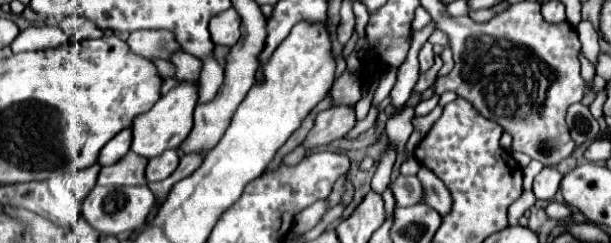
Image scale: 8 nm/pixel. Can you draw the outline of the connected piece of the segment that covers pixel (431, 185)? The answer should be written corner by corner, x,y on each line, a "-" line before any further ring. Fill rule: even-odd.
420,168
418,178
426,190
424,196
424,204
432,206
434,210
438,210
440,216
446,216
452,210
452,194
446,190
446,184
442,180
438,180
436,176
432,176
432,172
428,168

